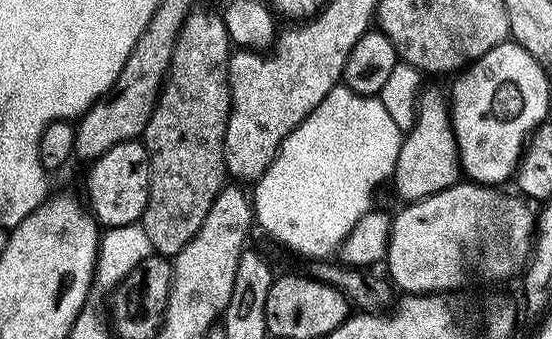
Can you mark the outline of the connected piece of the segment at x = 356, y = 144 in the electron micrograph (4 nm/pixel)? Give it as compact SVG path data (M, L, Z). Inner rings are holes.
M337 85L286 138L264 174L255 180L256 195L251 196L254 219L270 238L296 255L324 259L341 250L341 244L355 223L373 210L372 194L385 179L391 180L400 152L401 129L394 123L379 97L359 95L349 87Z

